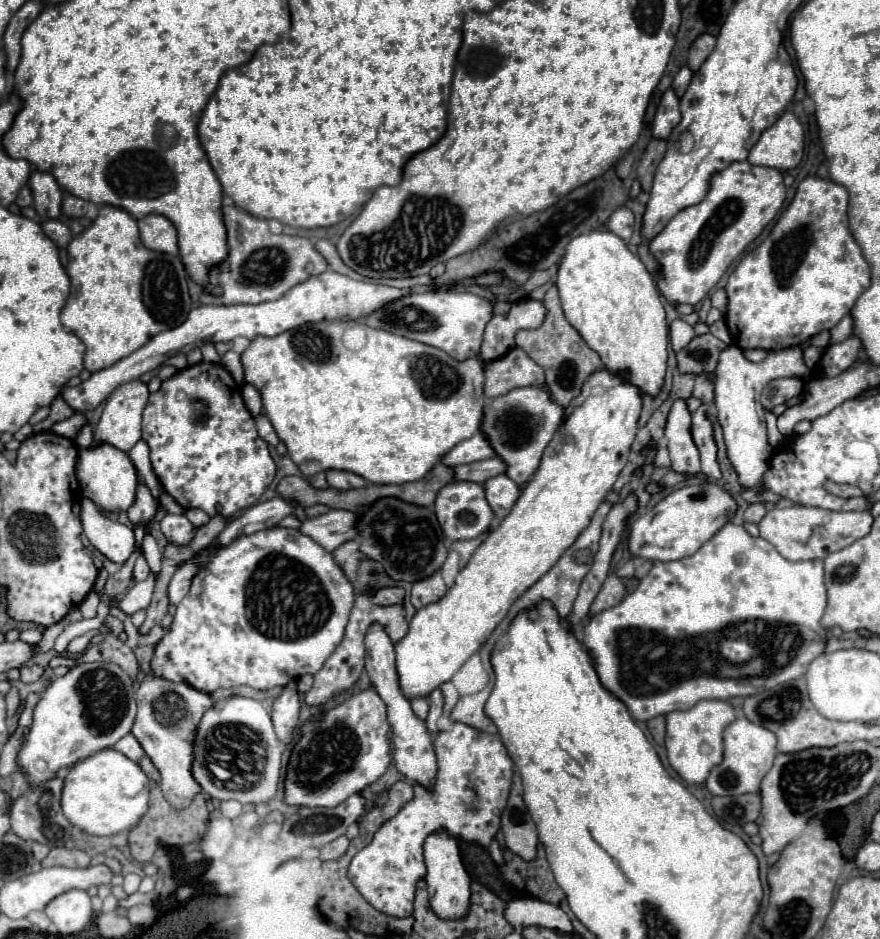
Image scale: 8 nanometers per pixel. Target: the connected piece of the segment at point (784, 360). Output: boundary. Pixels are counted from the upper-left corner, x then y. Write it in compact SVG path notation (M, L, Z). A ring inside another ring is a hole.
M735 344L721 350L719 364L715 368L715 408L717 408L717 420L723 428L723 436L727 442L729 460L735 466L735 472L739 474L739 480L743 488L755 486L757 480L765 474L769 468L769 460L773 454L773 448L767 442L767 428L765 428L765 412L761 406L761 390L767 382L781 378L781 376L807 376L809 368L803 362L803 350L799 346L783 348L771 352L767 356L767 362L749 362L743 354L743 350Z

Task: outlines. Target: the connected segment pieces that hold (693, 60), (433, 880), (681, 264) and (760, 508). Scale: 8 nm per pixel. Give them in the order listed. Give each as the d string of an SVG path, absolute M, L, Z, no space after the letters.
M701 34L689 48L689 68L699 70L699 66L705 62L705 58L711 54L715 46L715 36Z
M435 830L423 844L425 856L425 882L429 886L429 904L441 918L463 918L469 910L469 874L461 862L457 838L447 830Z
M743 160L717 172L709 182L705 200L683 208L655 238L649 240L649 252L659 264L659 292L673 308L677 304L699 304L717 286L747 244L761 234L767 220L777 216L783 202L783 175L775 168L753 166Z
M757 500L757 502L751 502L745 510L745 520L753 520L753 522L759 522L763 516L765 516L765 500Z

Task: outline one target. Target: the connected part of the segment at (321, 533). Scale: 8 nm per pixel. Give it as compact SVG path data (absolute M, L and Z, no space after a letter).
M335 508L327 514L305 520L299 530L311 536L325 550L333 552L343 542L359 538L359 516L355 512Z

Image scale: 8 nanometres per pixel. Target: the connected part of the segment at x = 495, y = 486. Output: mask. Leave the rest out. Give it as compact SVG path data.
M505 474L489 478L483 484L483 488L485 488L485 498L487 498L491 510L499 518L505 518L509 514L511 506L515 504L515 500L519 498L519 486Z

